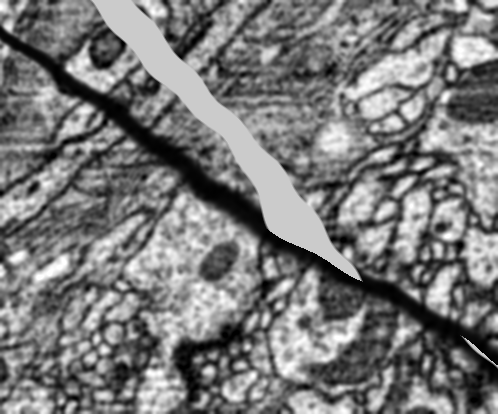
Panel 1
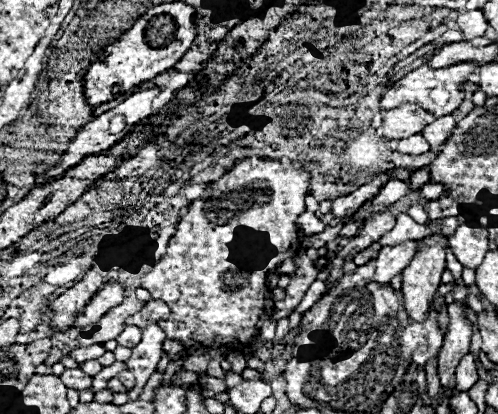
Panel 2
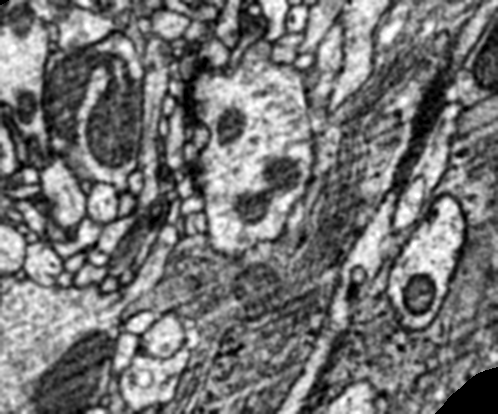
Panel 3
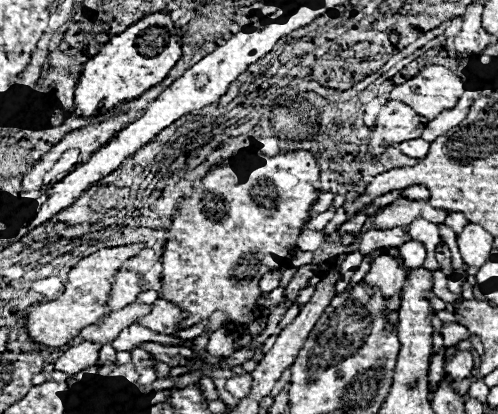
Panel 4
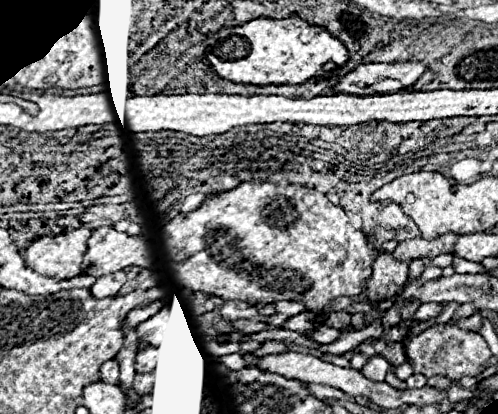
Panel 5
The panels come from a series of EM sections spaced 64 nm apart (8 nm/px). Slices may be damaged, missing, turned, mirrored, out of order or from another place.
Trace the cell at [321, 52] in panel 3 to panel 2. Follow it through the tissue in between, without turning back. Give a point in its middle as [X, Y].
[114, 293]

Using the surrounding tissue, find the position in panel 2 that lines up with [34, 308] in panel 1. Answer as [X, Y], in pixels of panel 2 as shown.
[51, 304]

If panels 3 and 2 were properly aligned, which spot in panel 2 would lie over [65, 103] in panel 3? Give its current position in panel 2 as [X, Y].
[374, 373]

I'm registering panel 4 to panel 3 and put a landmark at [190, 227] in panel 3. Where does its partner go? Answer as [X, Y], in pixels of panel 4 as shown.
[324, 204]

